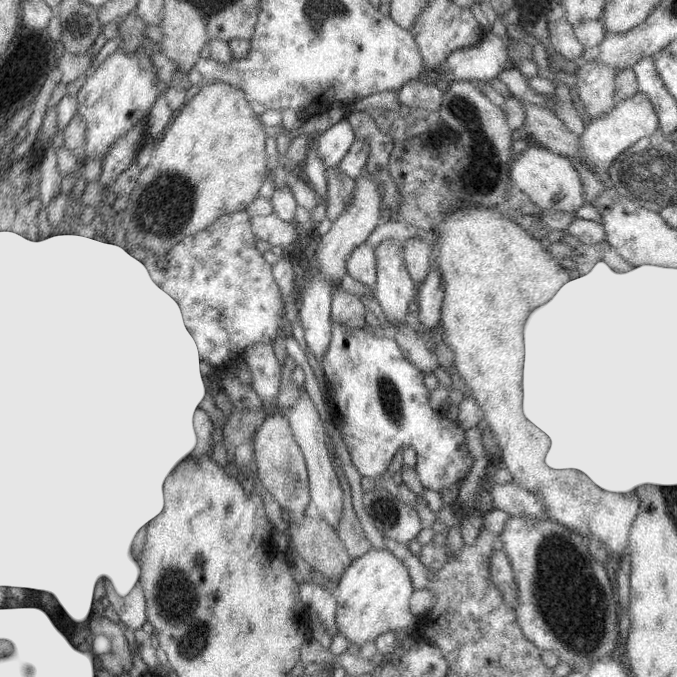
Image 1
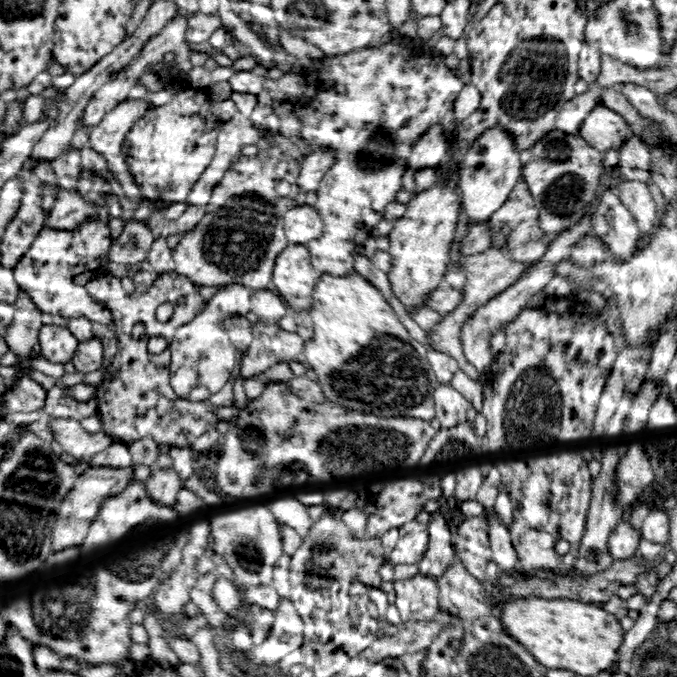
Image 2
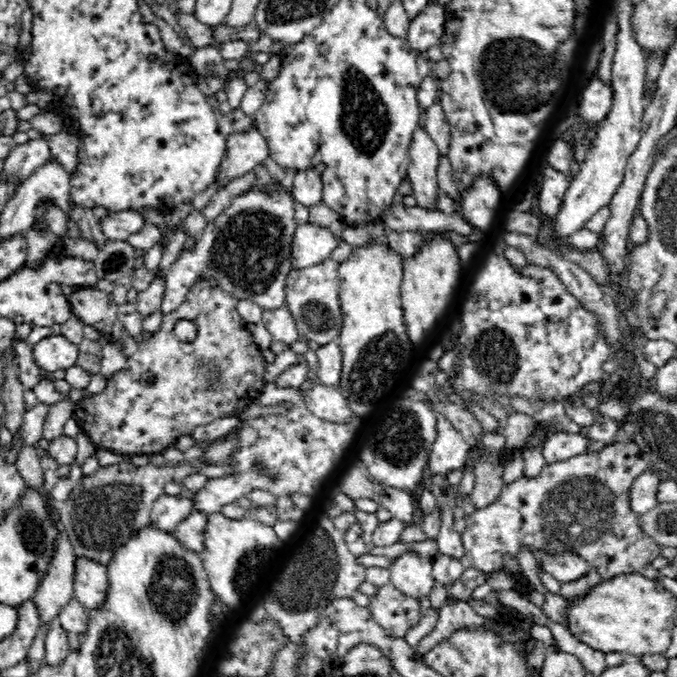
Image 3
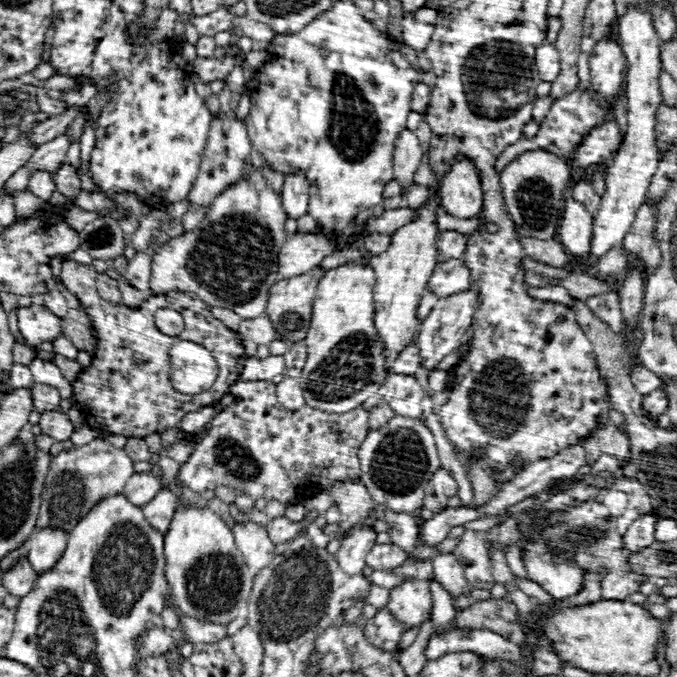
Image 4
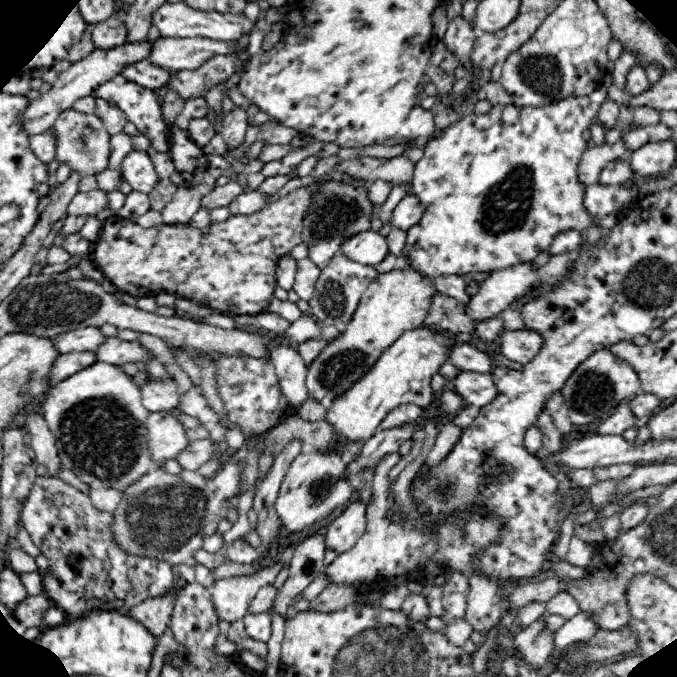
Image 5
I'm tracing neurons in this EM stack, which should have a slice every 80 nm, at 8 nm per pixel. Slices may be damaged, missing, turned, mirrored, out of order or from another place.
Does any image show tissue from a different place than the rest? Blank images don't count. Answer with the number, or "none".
1

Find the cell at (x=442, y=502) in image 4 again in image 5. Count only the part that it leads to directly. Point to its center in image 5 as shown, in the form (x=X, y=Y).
(x=348, y=529)

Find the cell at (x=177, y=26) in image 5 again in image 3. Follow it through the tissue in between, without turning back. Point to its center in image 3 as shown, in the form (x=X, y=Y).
(x=24, y=159)

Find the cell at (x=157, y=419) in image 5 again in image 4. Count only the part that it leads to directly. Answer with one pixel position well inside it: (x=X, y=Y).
(x=254, y=543)

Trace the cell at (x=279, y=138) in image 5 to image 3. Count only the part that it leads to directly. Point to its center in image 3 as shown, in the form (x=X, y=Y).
(x=118, y=226)

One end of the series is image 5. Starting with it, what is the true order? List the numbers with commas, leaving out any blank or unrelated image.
5, 3, 4, 2

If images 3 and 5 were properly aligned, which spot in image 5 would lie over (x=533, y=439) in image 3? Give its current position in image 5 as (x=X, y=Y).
(x=404, y=585)

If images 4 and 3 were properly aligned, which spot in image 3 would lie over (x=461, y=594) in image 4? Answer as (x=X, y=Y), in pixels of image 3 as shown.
(x=463, y=580)

